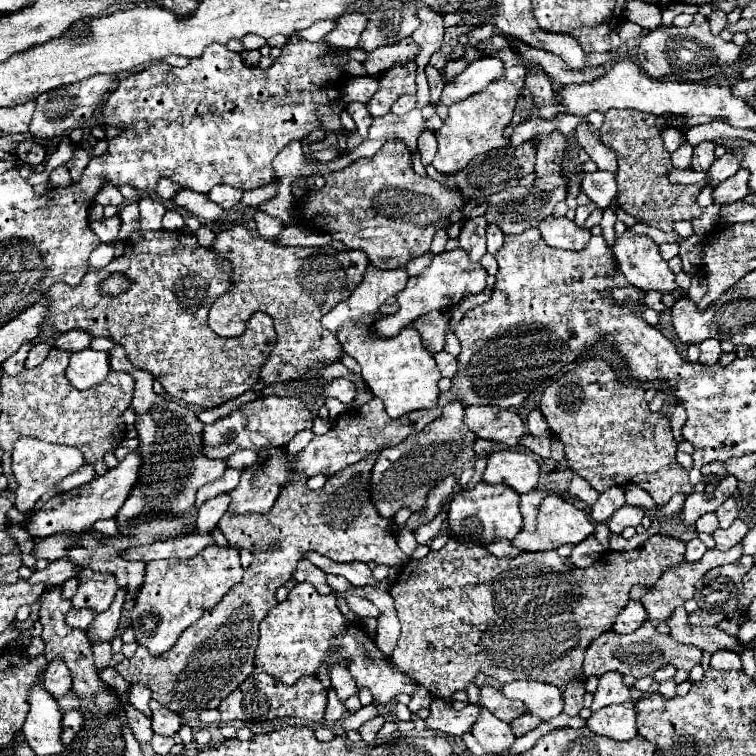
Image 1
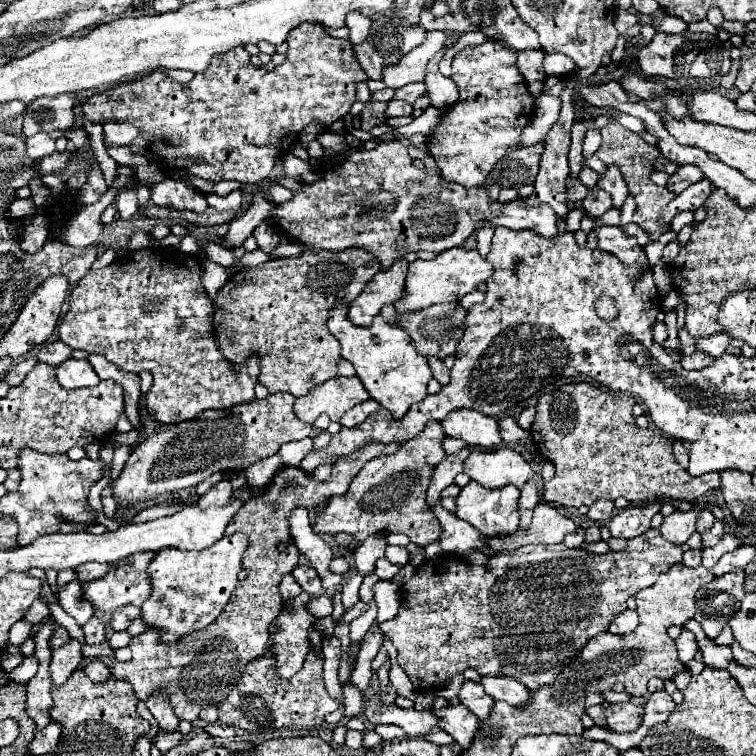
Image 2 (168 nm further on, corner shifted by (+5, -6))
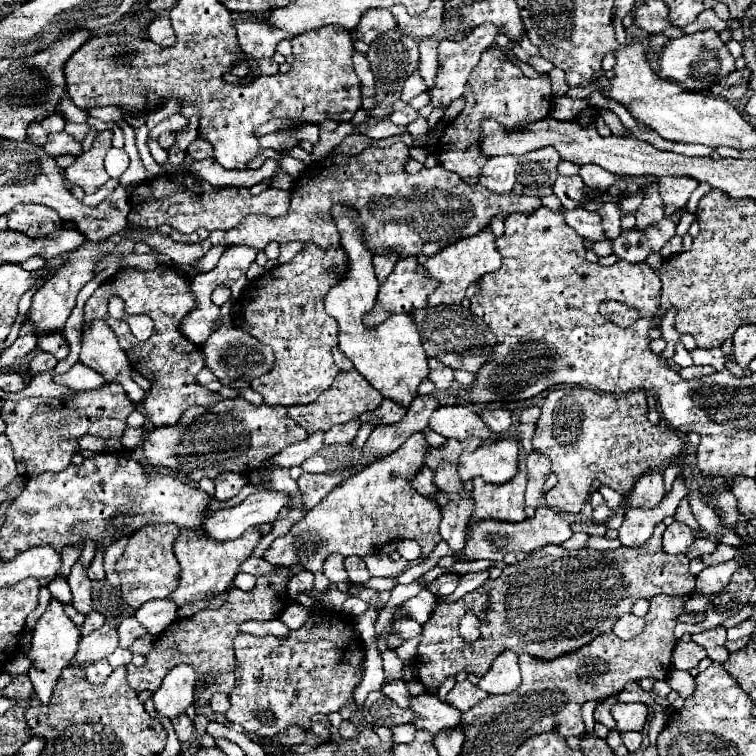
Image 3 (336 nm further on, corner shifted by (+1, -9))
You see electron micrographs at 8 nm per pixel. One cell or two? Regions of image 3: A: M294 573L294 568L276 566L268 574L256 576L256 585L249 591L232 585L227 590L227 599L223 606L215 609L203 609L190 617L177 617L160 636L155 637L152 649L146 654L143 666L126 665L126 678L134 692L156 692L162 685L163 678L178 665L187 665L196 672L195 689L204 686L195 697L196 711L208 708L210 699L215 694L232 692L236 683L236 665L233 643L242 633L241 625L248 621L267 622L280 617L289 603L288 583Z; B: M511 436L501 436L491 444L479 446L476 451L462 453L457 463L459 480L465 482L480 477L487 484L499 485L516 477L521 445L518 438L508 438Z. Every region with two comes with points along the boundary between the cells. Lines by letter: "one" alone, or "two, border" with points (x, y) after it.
A: one
B: one

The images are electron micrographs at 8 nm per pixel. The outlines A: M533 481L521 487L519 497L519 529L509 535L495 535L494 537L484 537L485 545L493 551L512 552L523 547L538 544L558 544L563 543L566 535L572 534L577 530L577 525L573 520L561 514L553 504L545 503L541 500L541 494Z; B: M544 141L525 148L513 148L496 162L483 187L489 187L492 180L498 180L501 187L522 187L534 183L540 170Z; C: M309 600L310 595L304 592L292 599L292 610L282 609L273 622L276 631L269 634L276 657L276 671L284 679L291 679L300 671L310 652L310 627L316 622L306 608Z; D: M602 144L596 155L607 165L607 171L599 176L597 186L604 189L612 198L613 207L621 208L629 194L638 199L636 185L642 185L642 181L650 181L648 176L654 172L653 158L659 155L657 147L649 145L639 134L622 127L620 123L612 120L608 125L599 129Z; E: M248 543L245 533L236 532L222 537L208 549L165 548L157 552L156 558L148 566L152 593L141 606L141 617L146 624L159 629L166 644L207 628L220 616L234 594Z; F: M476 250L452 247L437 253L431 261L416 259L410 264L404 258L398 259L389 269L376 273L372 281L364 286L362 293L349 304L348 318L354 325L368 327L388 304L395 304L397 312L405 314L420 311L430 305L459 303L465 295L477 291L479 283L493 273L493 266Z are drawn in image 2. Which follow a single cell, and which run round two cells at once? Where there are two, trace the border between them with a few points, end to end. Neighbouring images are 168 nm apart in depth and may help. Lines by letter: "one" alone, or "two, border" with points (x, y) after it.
A: two, border (541, 500), (533, 509), (529, 524), (525, 528), (519, 528)
B: one
C: one
D: two, border (607, 166), (613, 165), (619, 171), (629, 193)
E: one
F: two, border (409, 264), (404, 280), (405, 295), (395, 304)

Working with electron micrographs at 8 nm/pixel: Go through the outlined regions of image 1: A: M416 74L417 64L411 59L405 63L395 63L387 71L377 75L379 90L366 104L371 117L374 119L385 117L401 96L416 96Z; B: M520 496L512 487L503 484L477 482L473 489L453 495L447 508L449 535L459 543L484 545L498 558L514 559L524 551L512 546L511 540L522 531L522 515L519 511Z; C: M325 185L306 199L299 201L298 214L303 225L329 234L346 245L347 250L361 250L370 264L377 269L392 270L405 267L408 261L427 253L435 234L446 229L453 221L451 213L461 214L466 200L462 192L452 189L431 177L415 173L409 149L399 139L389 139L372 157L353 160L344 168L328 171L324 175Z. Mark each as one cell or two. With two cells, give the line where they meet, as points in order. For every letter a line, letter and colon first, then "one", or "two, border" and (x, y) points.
A: one
B: two, border (510, 541), (498, 538), (483, 544)
C: one

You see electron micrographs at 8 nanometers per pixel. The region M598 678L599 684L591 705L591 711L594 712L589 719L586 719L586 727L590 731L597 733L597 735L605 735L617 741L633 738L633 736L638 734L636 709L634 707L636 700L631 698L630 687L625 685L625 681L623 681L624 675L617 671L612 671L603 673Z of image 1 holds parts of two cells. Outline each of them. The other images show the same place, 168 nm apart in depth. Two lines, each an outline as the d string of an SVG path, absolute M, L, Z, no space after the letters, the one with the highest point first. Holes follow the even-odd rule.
M607 672L598 676L599 684L597 691L594 693L594 698L591 705L591 711L599 711L603 707L611 704L621 704L625 701L630 701L630 687L625 685L624 675L617 672Z
M630 699L621 704L611 704L593 712L586 719L586 727L617 741L628 740L638 734L636 727L636 700Z

